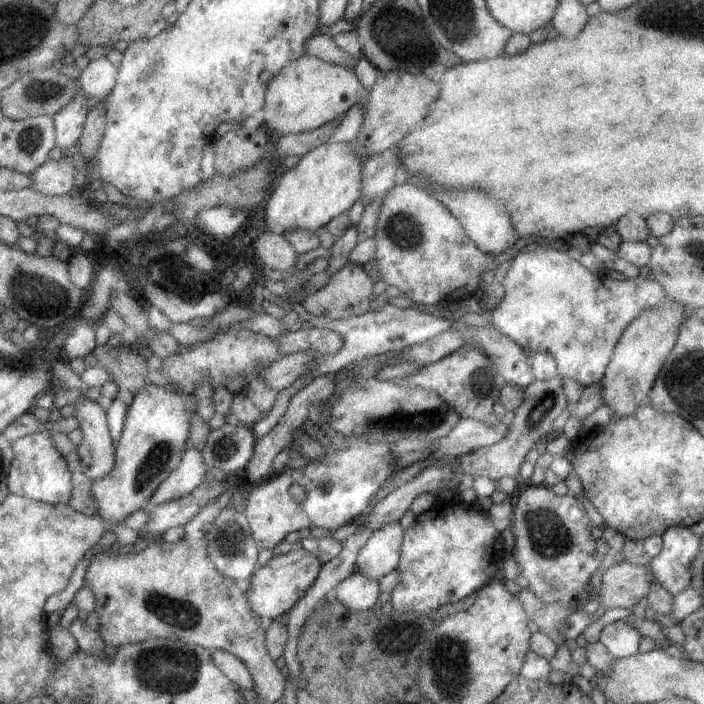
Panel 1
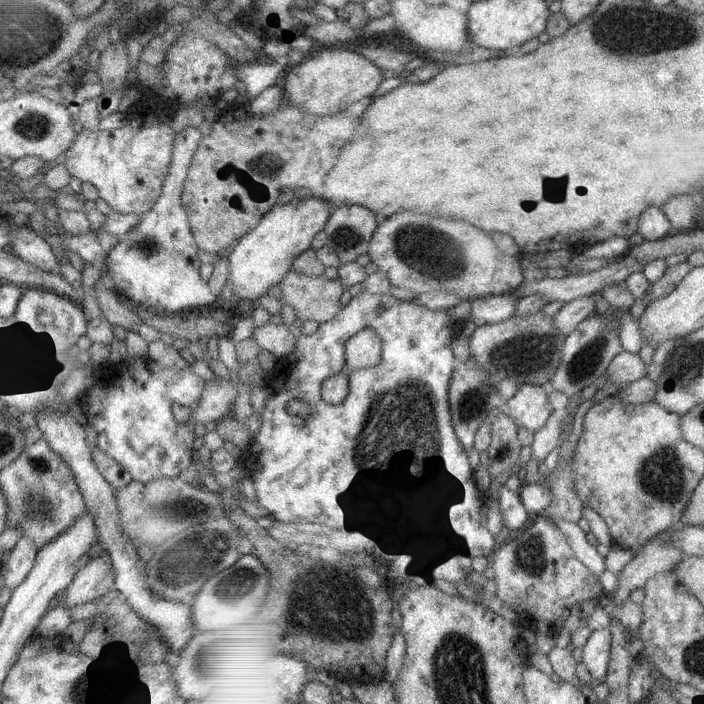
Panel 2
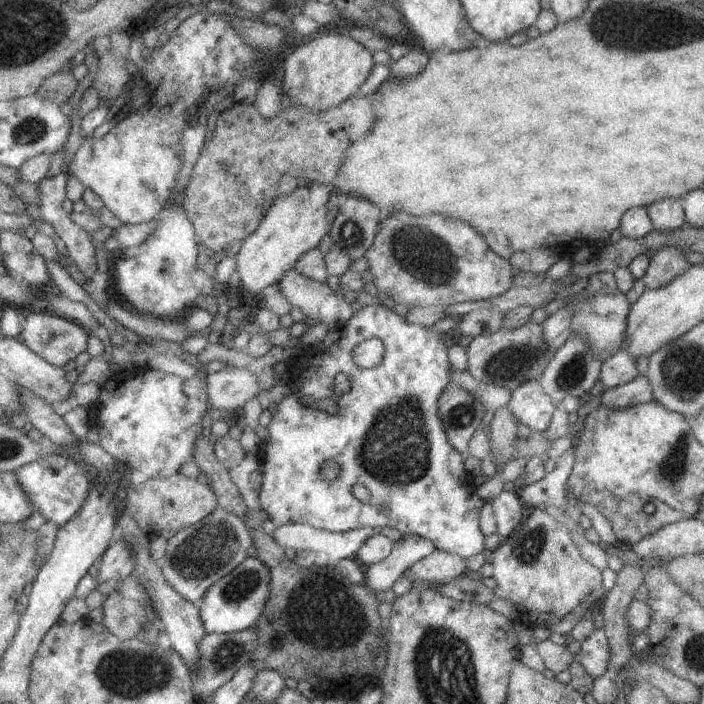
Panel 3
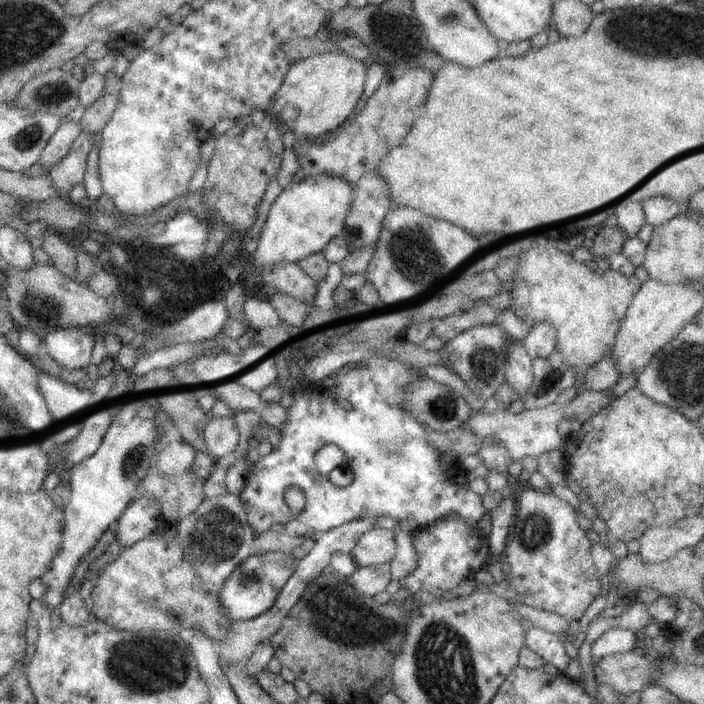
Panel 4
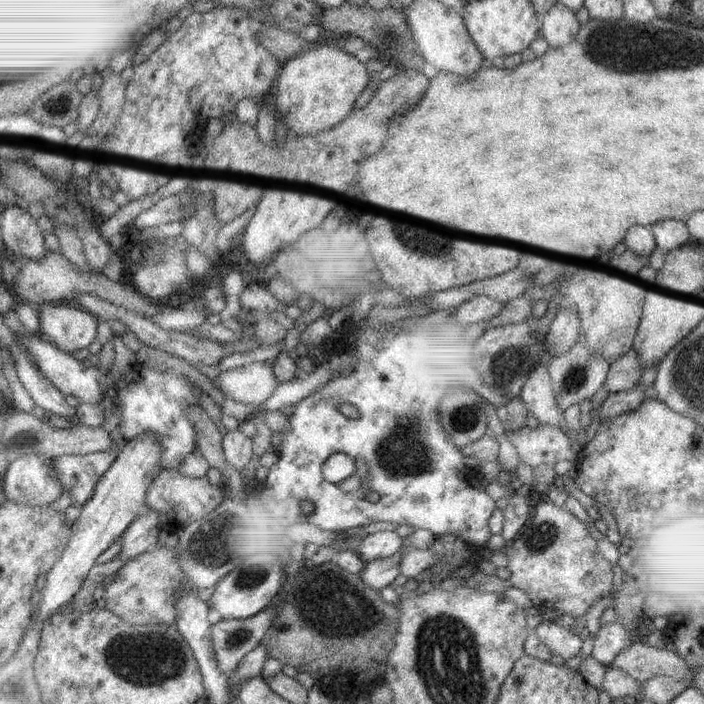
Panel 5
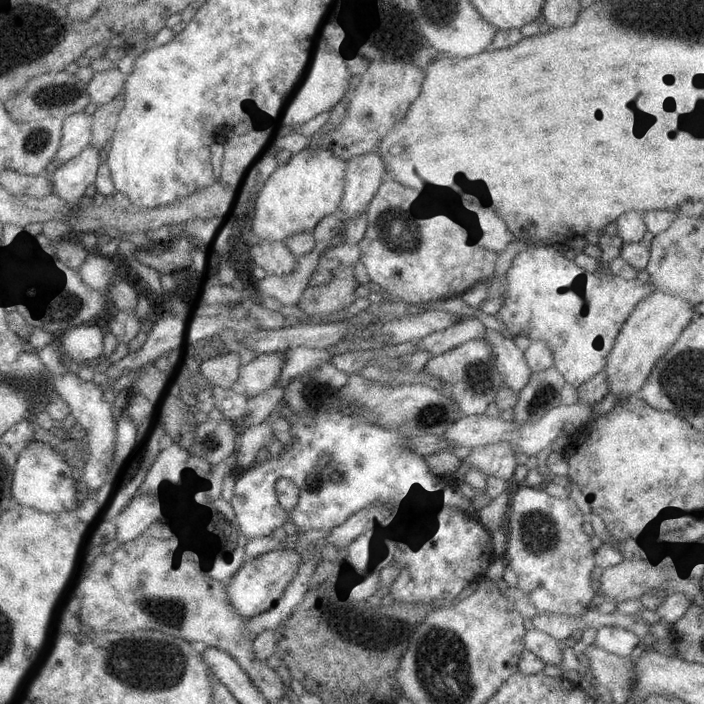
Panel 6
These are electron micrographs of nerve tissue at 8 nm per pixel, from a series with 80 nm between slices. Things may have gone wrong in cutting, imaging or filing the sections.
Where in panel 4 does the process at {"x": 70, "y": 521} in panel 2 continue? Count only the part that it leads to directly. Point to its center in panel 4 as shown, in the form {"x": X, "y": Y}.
{"x": 95, "y": 424}

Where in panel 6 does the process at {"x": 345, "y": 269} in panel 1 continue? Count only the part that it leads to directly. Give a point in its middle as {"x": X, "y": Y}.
{"x": 331, "y": 298}

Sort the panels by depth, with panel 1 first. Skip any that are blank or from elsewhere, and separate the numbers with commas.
1, 6, 4, 5, 3, 2

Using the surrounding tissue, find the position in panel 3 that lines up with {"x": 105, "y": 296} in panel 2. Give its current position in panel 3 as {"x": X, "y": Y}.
{"x": 105, "y": 313}

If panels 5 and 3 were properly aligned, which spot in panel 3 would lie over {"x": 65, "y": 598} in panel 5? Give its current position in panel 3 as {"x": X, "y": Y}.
{"x": 58, "y": 612}

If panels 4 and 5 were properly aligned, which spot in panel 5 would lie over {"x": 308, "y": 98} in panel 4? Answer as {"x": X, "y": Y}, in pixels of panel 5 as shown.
{"x": 302, "y": 100}

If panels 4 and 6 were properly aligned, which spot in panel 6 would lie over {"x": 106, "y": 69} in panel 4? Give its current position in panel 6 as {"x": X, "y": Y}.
{"x": 114, "y": 71}

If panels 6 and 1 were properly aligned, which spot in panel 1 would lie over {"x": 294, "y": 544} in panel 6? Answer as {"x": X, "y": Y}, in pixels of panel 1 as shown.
{"x": 302, "y": 548}

